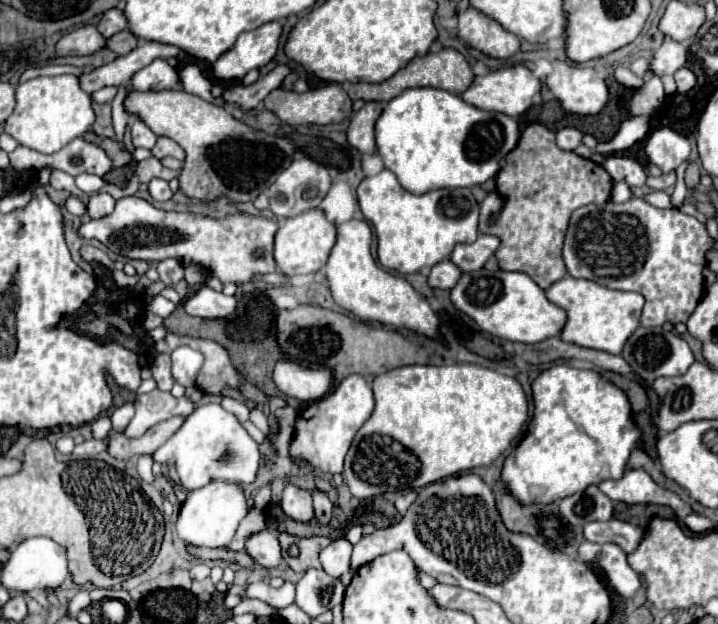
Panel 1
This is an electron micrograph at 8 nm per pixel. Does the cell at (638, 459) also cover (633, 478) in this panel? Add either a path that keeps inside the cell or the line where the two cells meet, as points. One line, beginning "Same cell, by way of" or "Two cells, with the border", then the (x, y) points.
Two cells, with the border (627, 468), (644, 469), (659, 486), (666, 486)

